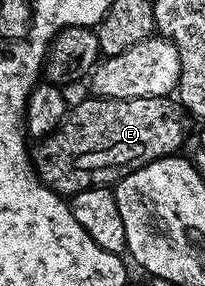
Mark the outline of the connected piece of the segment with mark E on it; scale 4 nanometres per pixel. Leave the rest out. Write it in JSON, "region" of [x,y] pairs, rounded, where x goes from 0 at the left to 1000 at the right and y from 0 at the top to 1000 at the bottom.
{"region":[[[429,332],[415,353],[390,353],[337,378],[332,399],[317,402],[312,423],[293,434],[244,476],[210,483],[190,497],[195,507],[166,521],[166,587],[195,626],[239,647],[273,675],[298,682],[346,682],[380,668],[420,668],[424,661],[463,661],[473,654],[546,654],[571,633],[595,629],[615,612],[634,612],[654,598],[673,598],[693,584],[712,584],[732,570],[751,570],[795,549],[829,549],[883,531],[878,503],[898,493],[898,423],[878,413],[883,385],[810,339],[678,339],[673,346],[556,346],[551,339],[478,339]]]}

